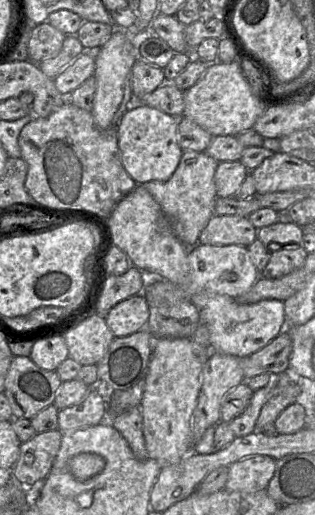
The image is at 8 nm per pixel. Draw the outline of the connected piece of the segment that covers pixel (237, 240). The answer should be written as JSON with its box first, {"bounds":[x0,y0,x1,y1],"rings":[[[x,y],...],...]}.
{"bounds":[199,215,257,247],"rings":[[[213,215],[199,236],[199,244],[248,247],[257,239],[257,230],[248,217]]]}

